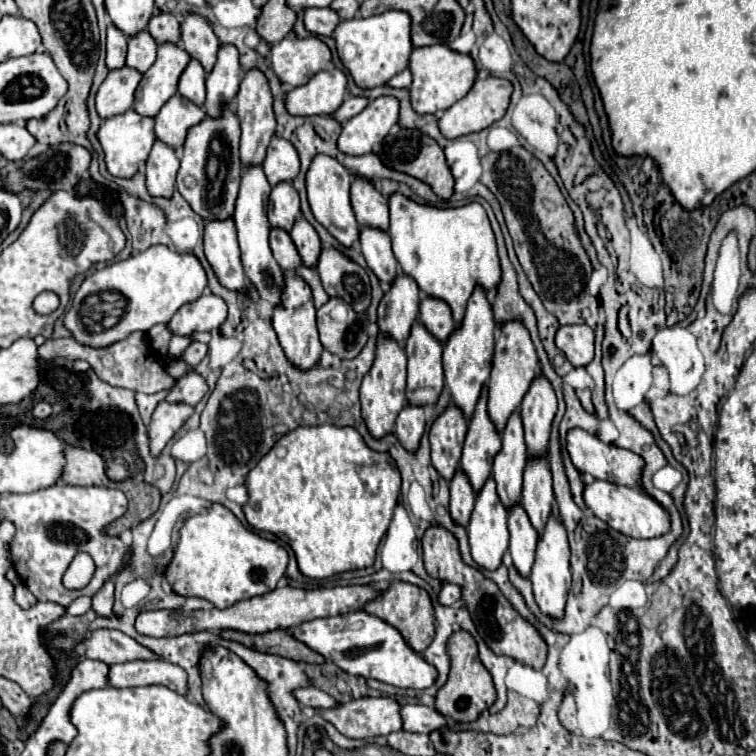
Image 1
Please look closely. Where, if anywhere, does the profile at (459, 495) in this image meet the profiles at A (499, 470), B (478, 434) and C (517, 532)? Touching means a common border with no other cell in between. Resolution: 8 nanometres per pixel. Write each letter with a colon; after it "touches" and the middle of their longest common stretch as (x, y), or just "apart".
A: apart
B: touches (467, 481)
C: apart

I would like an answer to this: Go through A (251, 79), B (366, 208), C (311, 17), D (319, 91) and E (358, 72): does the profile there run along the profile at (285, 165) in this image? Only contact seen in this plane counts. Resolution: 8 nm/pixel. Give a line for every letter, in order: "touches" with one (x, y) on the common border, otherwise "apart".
A: touches (266, 149)
B: apart
C: apart
D: apart
E: apart

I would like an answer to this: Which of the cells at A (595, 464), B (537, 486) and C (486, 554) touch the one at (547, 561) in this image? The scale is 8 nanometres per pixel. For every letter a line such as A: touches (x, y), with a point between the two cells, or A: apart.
A: apart
B: touches (545, 525)
C: apart

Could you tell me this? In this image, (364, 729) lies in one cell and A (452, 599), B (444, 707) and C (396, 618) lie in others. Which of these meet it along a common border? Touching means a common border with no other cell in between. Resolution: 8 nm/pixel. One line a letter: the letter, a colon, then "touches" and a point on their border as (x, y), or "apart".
A: apart
B: apart
C: apart

